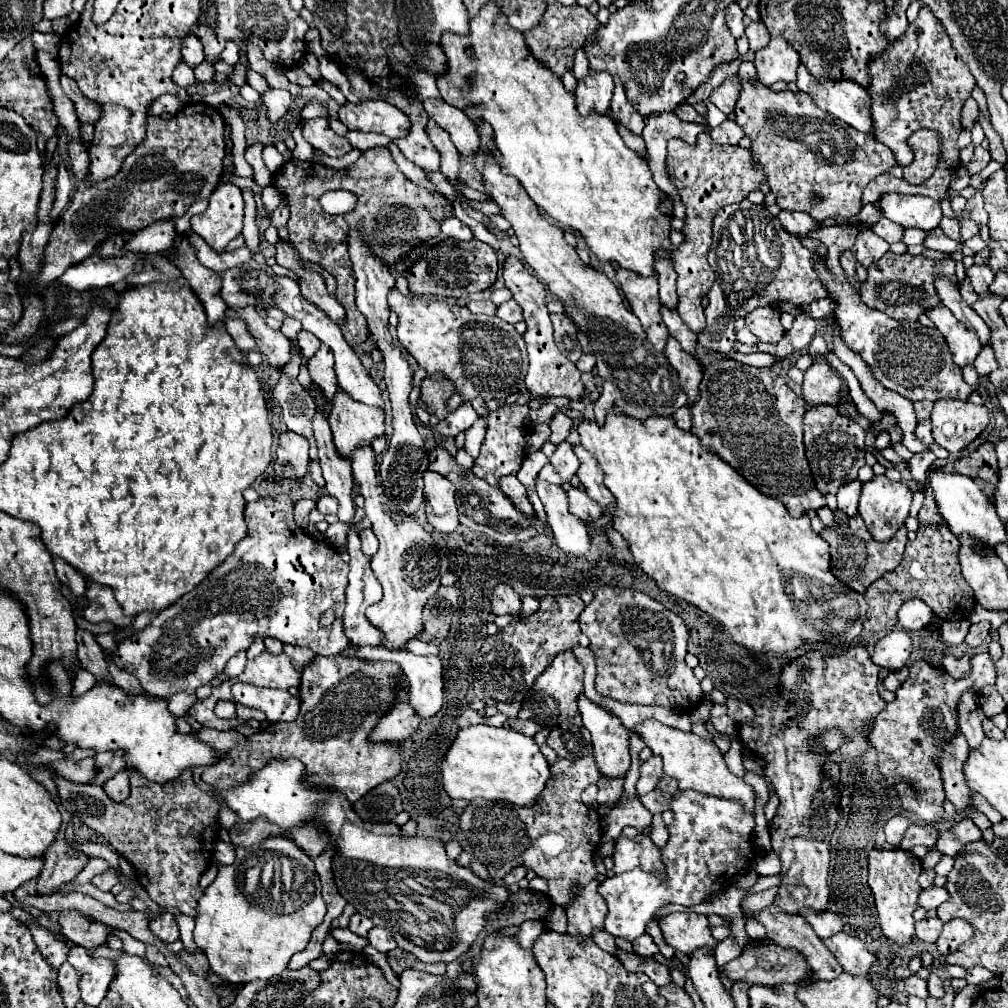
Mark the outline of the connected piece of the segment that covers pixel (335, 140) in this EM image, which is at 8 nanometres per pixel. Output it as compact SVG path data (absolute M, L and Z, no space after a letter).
M314 118L314 120L302 120L302 132L304 138L318 150L322 150L326 156L342 158L352 150L350 142L344 136L338 136L330 130L326 118Z

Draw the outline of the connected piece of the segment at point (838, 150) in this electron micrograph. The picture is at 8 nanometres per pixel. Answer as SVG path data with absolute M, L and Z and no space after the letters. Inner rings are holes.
M742 82L742 94L736 102L734 114L736 114L738 126L742 126L746 136L752 140L752 148L750 148L752 156L762 164L762 170L768 176L768 186L776 194L778 206L782 210L805 212L818 220L826 220L834 216L842 216L850 220L858 216L862 210L864 186L872 178L886 174L888 168L896 164L888 146L876 142L876 138L870 138L866 134L860 134L858 130L852 130L852 126L844 126L844 122L832 118L832 114L820 110L816 102L812 102L812 98L808 98L808 94L804 92L796 92L796 94L790 90L772 92L760 82L754 86L750 82ZM812 192L822 194L822 202L816 206L812 206L808 200Z

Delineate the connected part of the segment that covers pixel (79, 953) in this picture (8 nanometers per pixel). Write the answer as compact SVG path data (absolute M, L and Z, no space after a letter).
M76 946L68 952L68 962L78 972L78 988L86 1006L98 1006L114 978L114 962L92 958L86 948Z

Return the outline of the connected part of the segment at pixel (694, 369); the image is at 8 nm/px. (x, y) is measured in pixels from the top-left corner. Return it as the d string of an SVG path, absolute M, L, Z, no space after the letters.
M674 338L668 340L664 352L666 352L666 358L672 364L672 368L678 372L680 384L684 386L684 392L688 396L688 406L690 406L692 402L696 402L696 392L698 392L698 386L702 380L702 368L696 362L696 358L690 356L688 352L684 352Z

